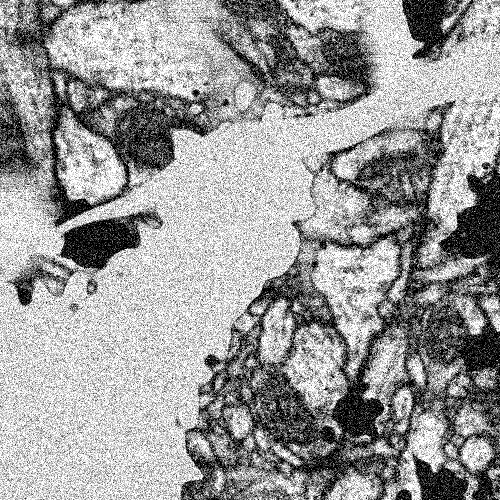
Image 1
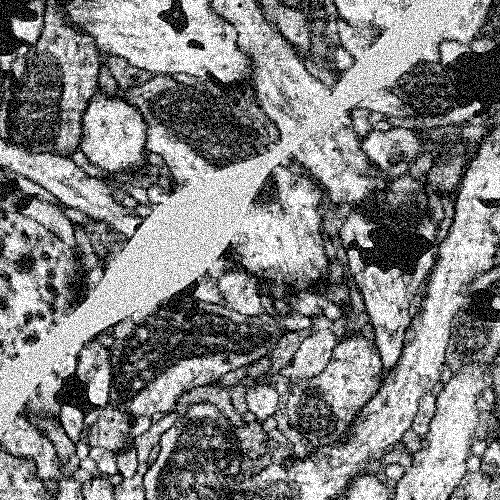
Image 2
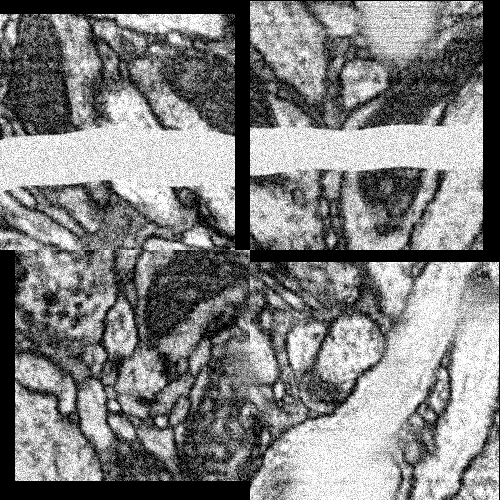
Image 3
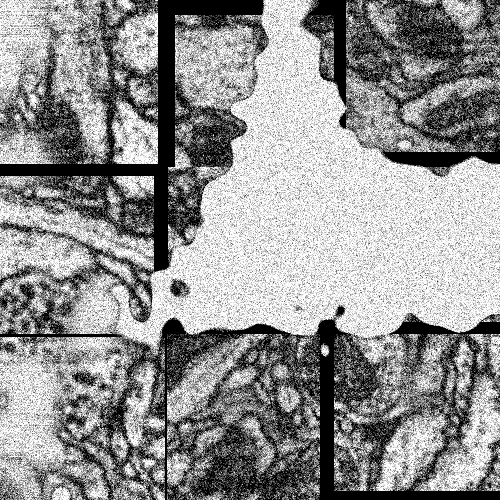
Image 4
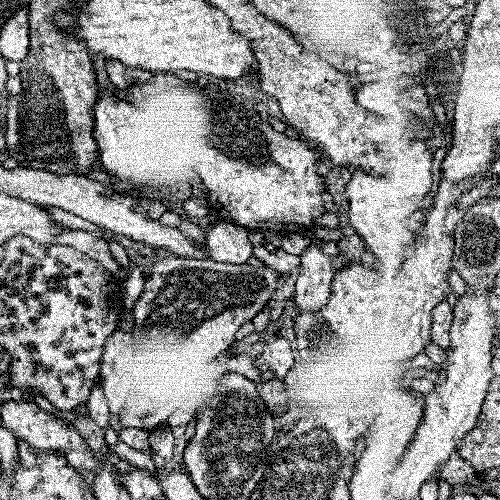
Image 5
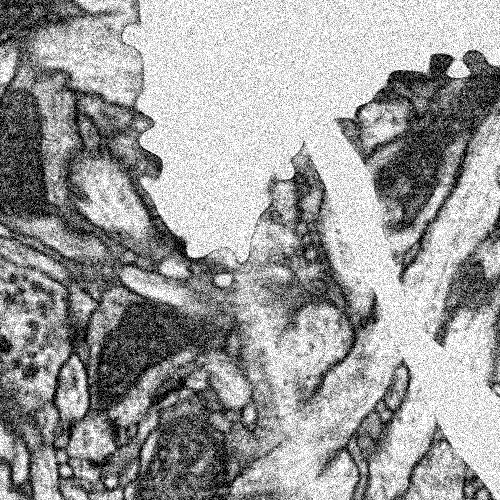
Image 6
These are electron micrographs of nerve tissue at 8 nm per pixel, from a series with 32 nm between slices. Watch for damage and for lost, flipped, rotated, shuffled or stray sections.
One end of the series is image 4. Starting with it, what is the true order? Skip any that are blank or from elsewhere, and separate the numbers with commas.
4, 1, 5, 2, 6, 3

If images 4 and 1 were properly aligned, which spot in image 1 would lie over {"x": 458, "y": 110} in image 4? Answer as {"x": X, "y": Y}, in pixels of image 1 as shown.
{"x": 390, "y": 160}

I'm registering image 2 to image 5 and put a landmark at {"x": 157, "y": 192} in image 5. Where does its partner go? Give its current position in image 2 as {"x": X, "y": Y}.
{"x": 124, "y": 175}

